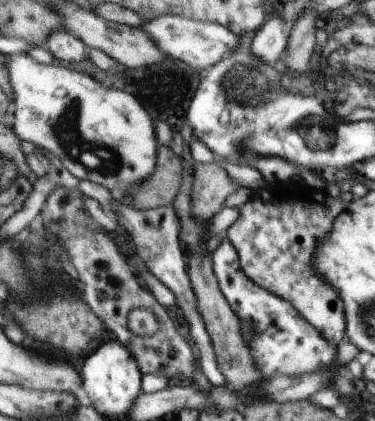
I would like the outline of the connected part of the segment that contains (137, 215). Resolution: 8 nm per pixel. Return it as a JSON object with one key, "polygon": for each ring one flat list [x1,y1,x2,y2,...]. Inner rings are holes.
{"polygon":[[79,181,78,190,85,197,97,200,99,206,105,213,115,218,119,226,129,236,136,248,137,258,143,262,145,270,159,282,165,285,174,294,173,312,179,321,188,324,190,336,199,351,199,364,203,376,212,386,224,385,225,379,219,372,216,365,216,358,213,352,213,345,210,336,207,334,202,318,196,307,195,295,193,294,190,280,185,271,183,263,182,245,179,242,178,232,180,222,171,205,156,206,152,209,139,210,131,205,126,205,116,197,115,193,104,186,89,182]]}

